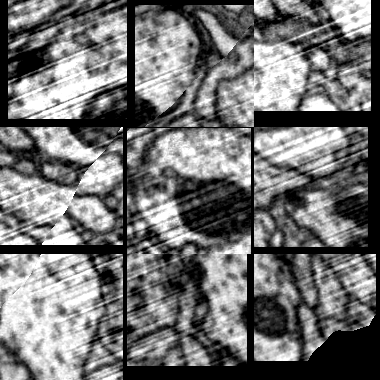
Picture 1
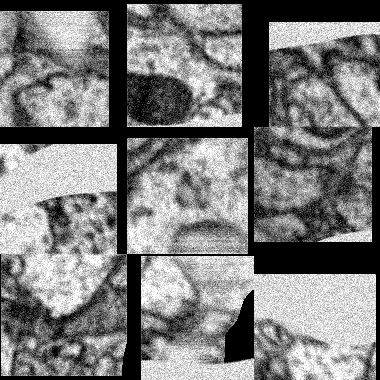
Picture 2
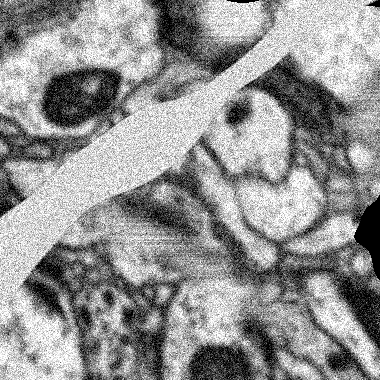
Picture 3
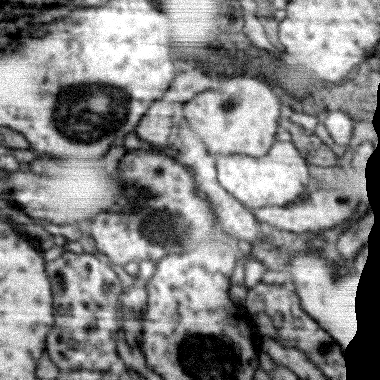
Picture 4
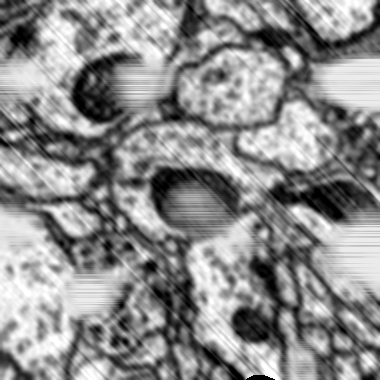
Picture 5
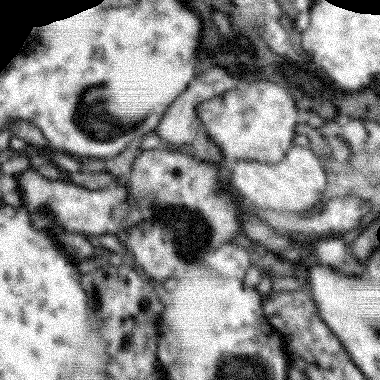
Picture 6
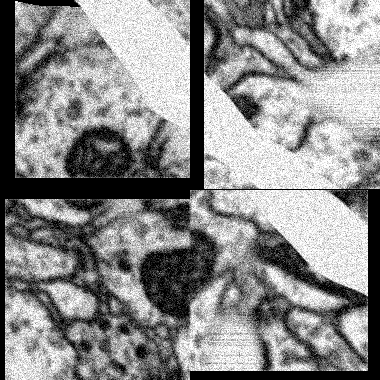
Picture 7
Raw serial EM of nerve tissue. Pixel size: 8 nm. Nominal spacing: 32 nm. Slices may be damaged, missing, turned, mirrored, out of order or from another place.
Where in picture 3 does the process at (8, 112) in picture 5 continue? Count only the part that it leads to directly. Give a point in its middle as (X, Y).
(5, 129)

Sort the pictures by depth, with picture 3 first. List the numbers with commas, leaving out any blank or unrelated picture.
3, 4, 6, 2, 1, 5, 7

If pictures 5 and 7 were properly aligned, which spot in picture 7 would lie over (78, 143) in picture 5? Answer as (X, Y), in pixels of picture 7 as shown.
(64, 230)

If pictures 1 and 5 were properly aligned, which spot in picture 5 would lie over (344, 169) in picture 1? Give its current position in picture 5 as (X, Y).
(331, 162)

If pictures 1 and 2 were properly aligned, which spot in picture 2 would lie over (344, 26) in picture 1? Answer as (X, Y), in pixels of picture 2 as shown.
(49, 310)

